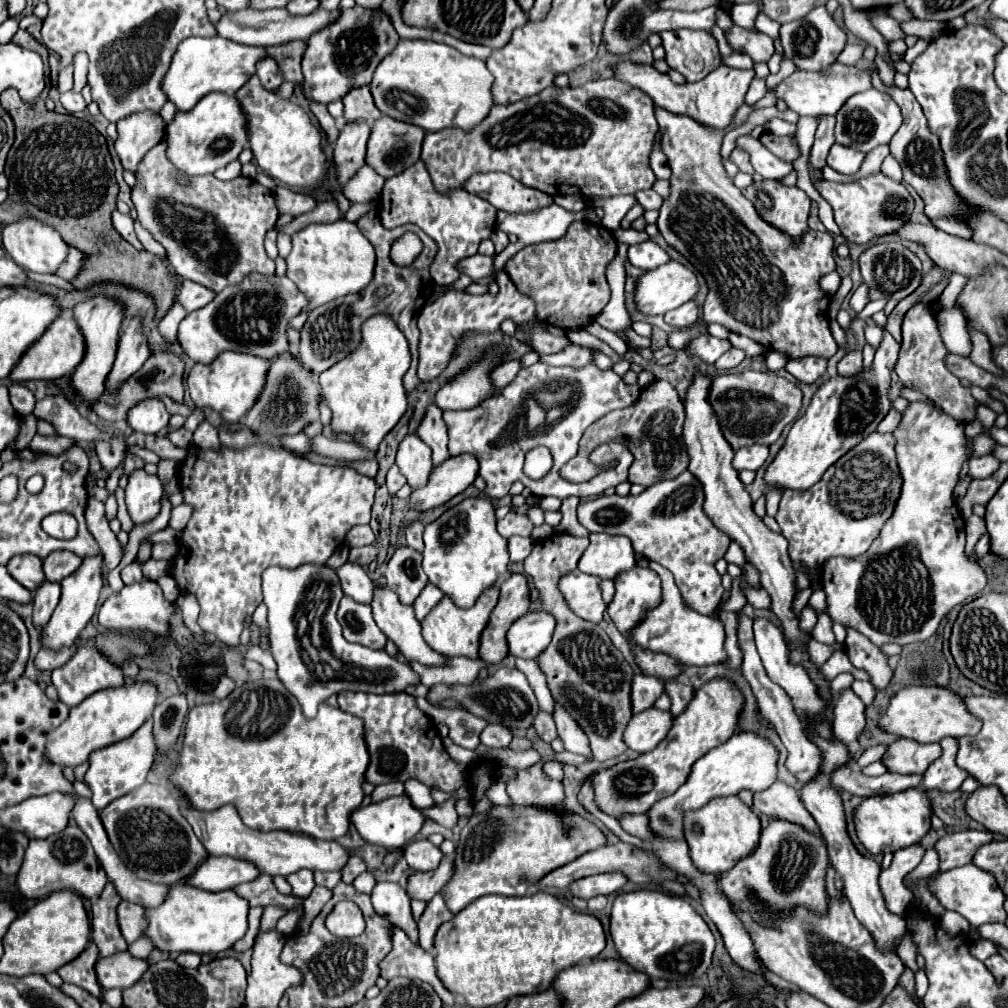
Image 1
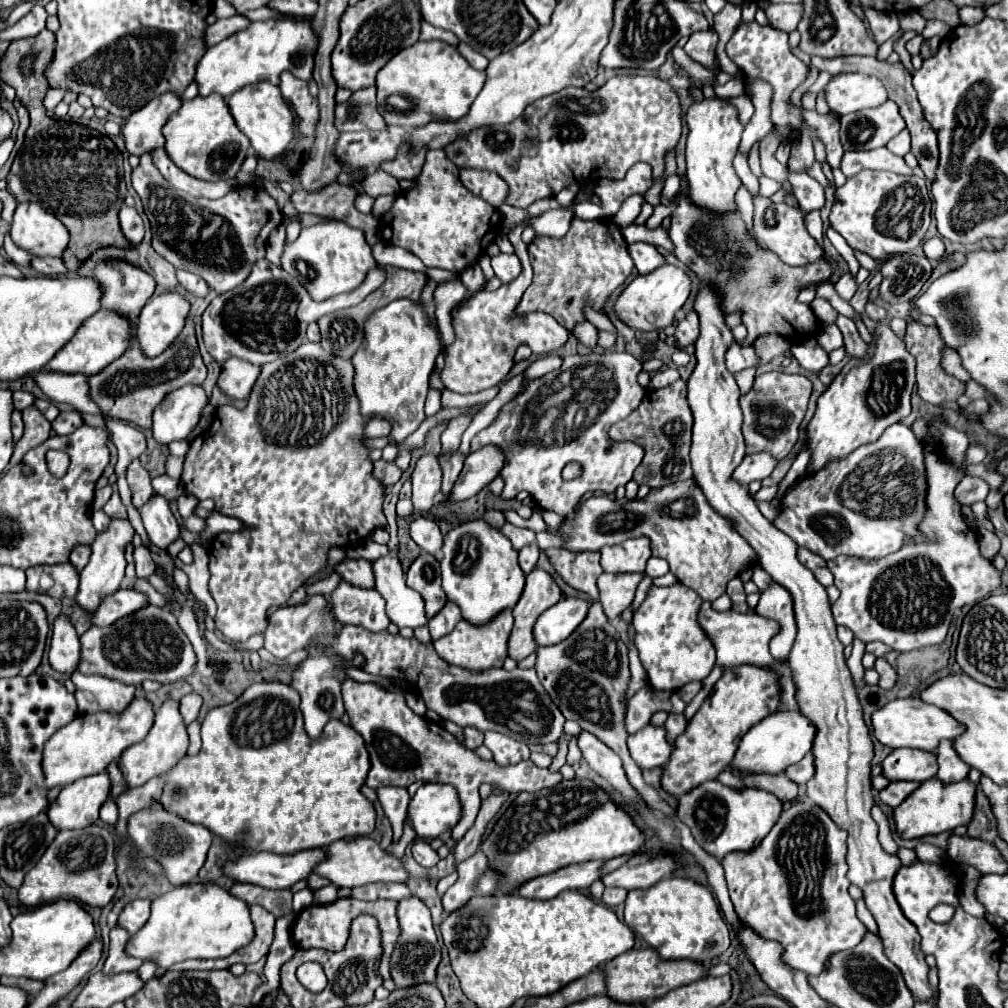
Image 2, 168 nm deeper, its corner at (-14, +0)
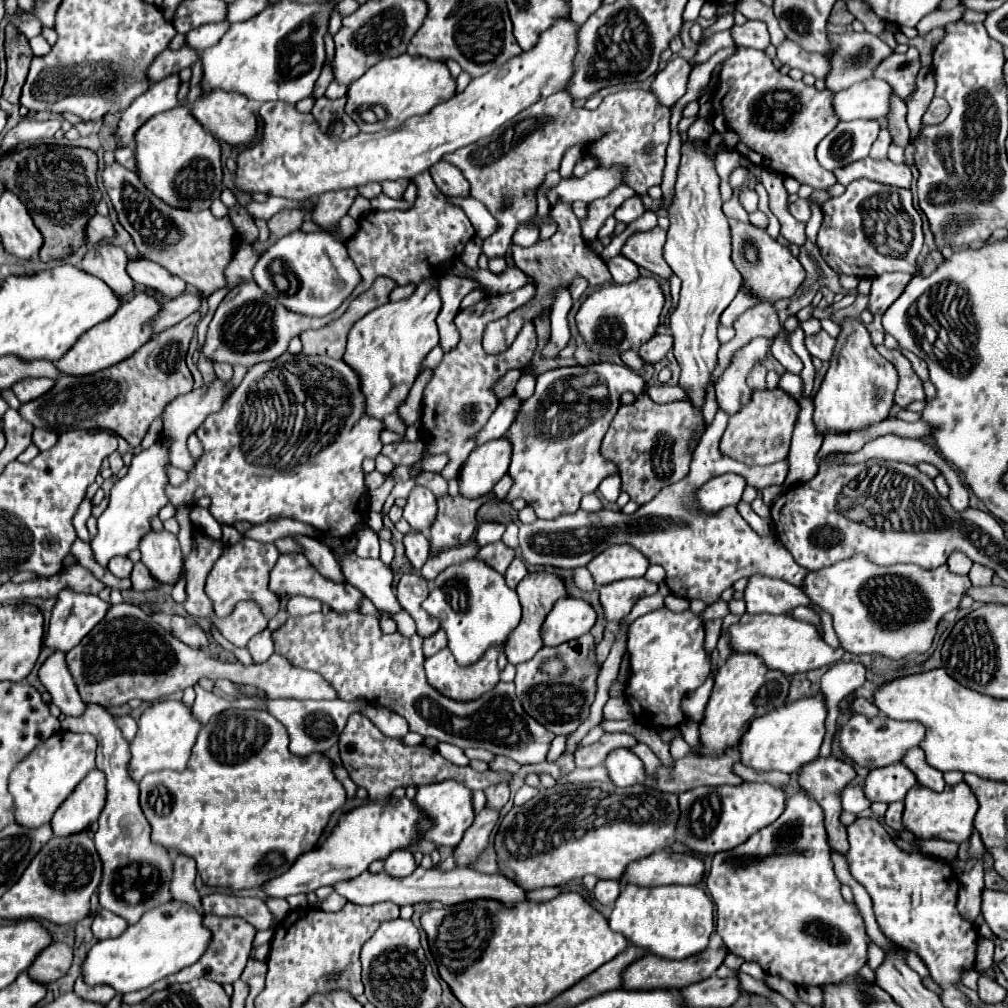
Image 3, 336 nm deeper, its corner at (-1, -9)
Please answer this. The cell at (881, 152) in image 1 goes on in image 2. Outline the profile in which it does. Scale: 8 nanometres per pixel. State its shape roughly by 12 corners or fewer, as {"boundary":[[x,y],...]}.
{"boundary":[[906,130],[886,144],[890,152],[904,156],[910,152]]}

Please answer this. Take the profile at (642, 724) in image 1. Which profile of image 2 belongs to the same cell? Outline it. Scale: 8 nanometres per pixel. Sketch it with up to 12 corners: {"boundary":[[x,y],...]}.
{"boundary":[[648,724],[628,738],[640,768],[664,766],[672,744],[664,726]]}

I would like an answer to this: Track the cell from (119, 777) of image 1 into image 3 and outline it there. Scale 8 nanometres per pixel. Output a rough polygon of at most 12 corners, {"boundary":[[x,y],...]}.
{"boundary":[[183,701],[147,707],[129,773],[183,771],[201,723]]}

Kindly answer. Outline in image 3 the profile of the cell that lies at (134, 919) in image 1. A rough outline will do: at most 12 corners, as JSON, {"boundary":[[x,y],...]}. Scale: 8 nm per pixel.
{"boundary":[[97,909],[91,931],[97,939],[119,937],[127,923]]}

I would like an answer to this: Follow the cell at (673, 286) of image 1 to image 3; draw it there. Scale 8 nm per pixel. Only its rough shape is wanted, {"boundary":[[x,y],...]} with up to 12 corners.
{"boundary":[[653,277],[601,285],[575,315],[587,349],[647,343],[663,291]]}

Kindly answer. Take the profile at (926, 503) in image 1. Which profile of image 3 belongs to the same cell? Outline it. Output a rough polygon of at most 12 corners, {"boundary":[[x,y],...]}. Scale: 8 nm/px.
{"boundary":[[857,553],[801,591],[845,651],[931,647],[969,577]]}

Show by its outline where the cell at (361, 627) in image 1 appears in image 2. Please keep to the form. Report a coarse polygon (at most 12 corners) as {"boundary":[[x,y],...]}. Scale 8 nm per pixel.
{"boundary":[[340,582],[332,594],[344,624],[382,632],[384,598]]}

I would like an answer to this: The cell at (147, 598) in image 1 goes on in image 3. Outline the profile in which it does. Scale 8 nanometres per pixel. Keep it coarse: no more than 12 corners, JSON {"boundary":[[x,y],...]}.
{"boundary":[[63,589],[43,645],[71,651],[105,617],[97,595]]}

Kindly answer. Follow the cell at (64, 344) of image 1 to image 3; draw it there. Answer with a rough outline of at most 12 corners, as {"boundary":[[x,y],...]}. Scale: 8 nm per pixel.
{"boundary":[[129,297],[57,367],[89,375],[125,361],[153,335],[161,305]]}

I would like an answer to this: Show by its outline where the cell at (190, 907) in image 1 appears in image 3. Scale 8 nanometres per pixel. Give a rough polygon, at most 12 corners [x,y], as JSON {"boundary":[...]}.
{"boundary":[[155,907],[81,965],[121,995],[199,961],[211,943],[193,907]]}

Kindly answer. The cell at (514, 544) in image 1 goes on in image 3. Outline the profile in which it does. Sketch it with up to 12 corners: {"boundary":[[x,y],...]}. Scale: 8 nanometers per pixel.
{"boundary":[[519,557],[509,565],[505,579],[509,587],[517,587],[527,575],[527,567]]}

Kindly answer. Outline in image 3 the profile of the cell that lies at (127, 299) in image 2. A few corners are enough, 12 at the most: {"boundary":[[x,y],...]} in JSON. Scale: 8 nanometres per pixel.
{"boundary":[[111,243],[91,247],[83,271],[121,297],[133,293],[125,251]]}

